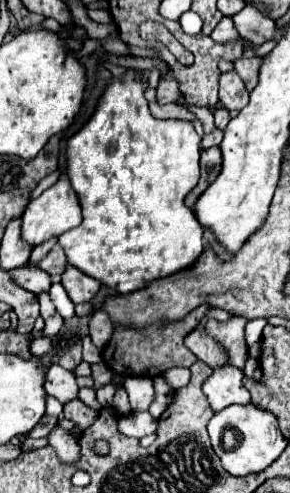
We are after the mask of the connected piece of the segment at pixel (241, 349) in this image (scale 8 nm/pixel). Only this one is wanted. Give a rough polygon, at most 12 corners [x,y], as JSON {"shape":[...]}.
{"shape":[[247,319],[207,321],[207,331],[227,349],[231,365],[245,369]]}

